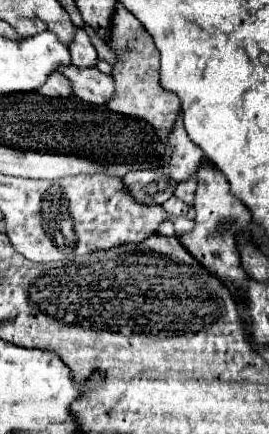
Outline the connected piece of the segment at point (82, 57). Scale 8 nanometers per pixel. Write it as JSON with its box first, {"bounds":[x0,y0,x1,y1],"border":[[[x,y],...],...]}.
{"bounds":[68,27,96,67],"border":[[[82,27],[74,29],[74,39],[72,39],[72,45],[68,45],[68,49],[70,49],[74,65],[78,65],[78,67],[96,65],[96,49],[92,47],[92,43]]]}

